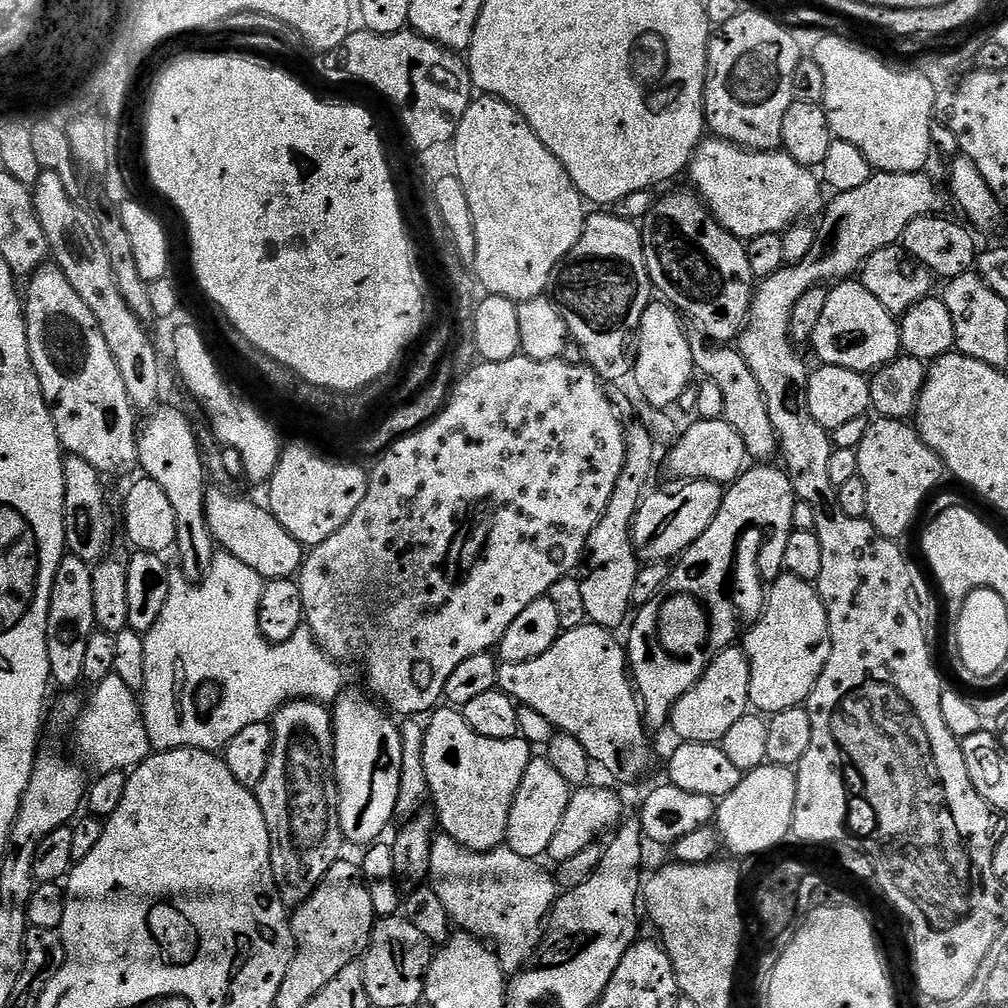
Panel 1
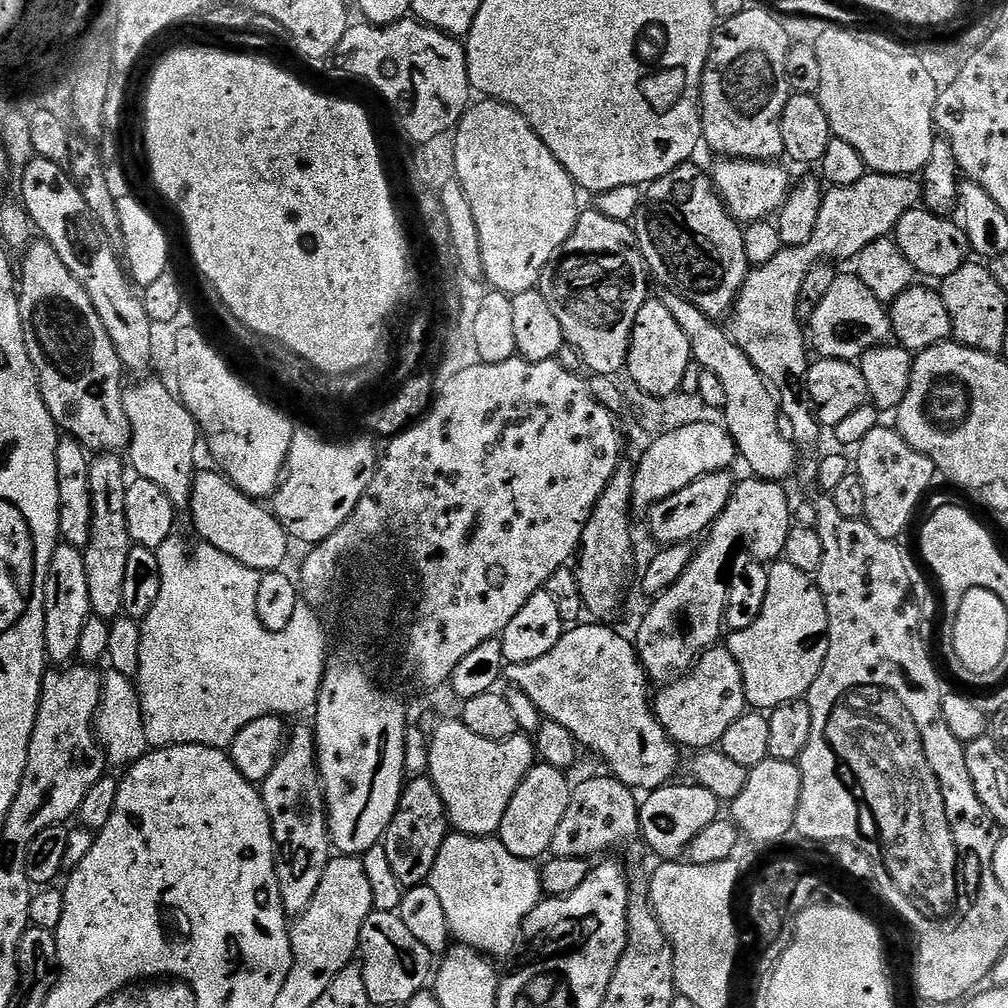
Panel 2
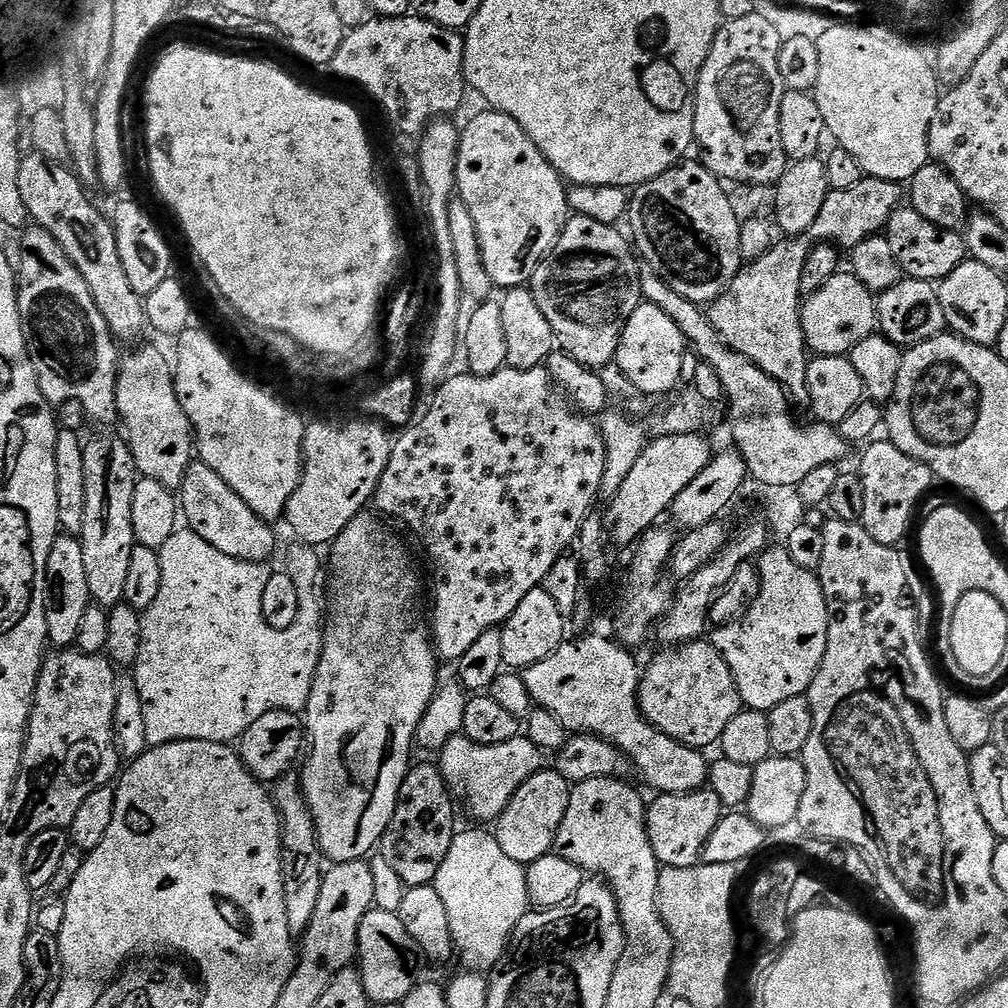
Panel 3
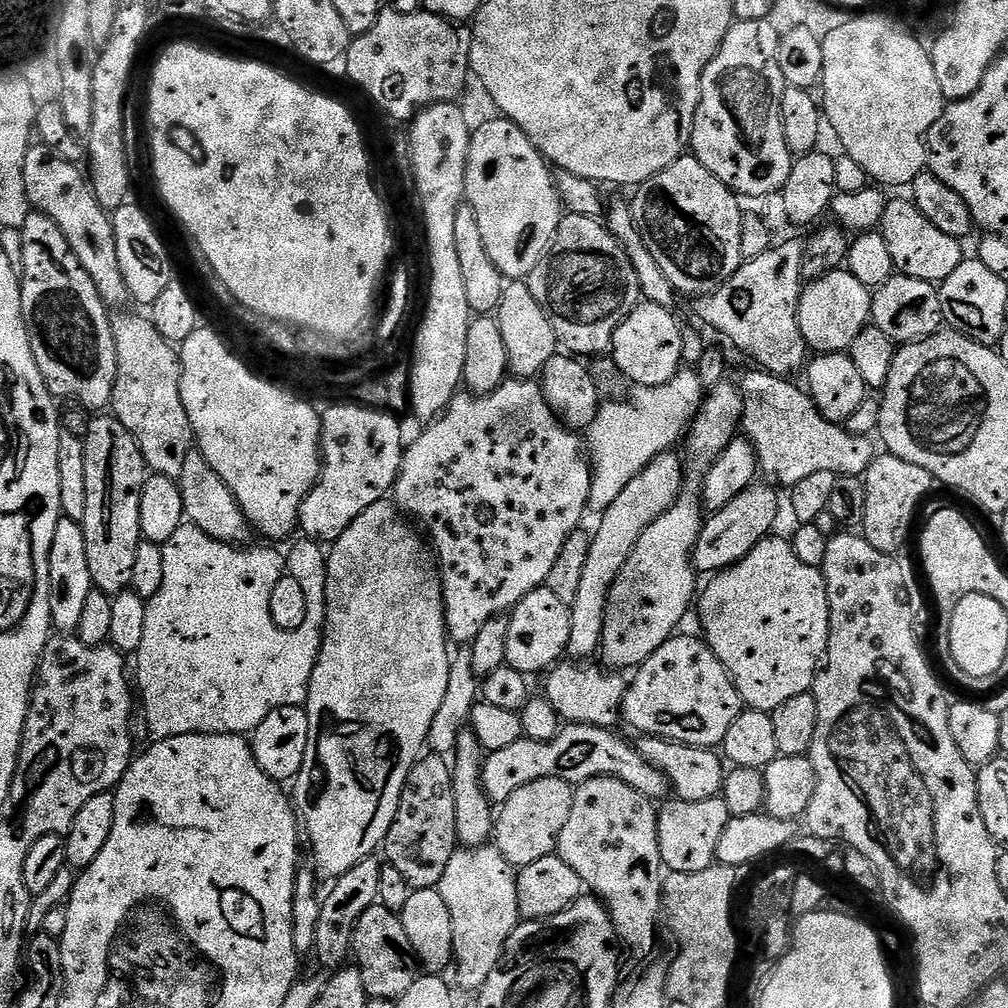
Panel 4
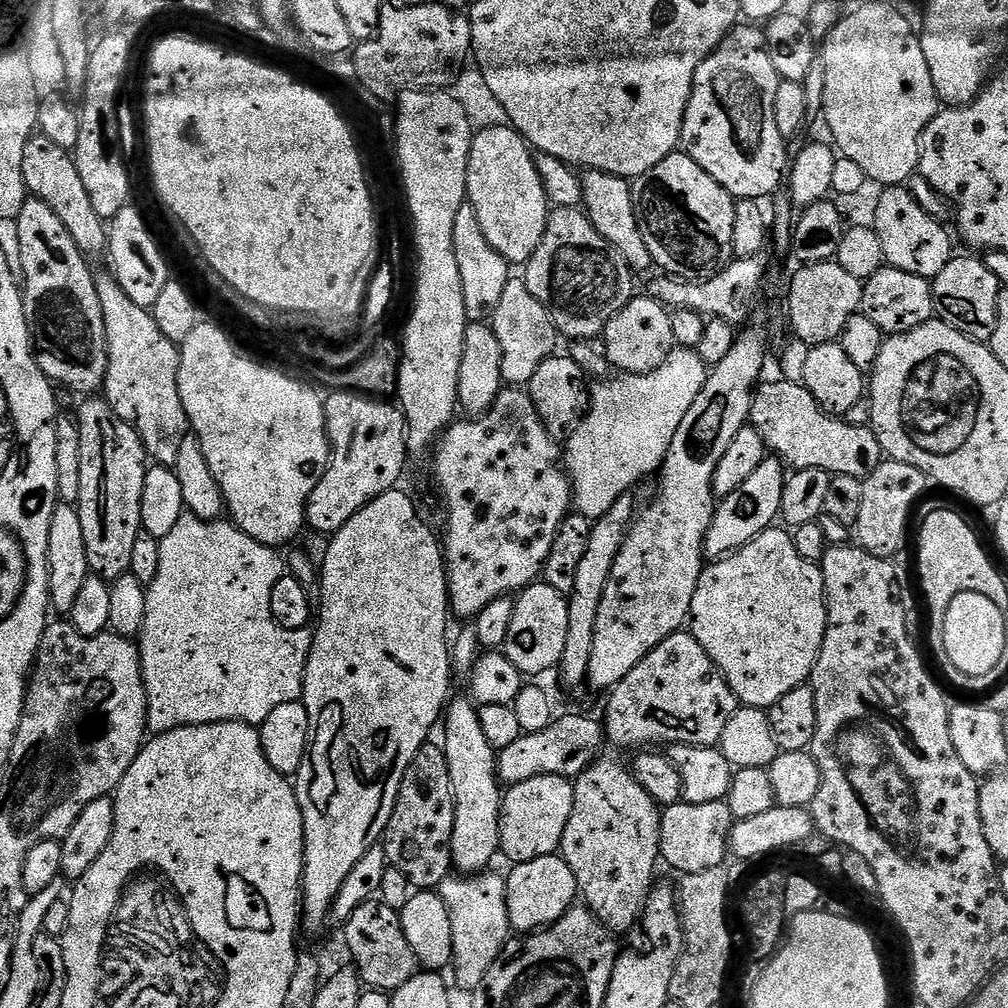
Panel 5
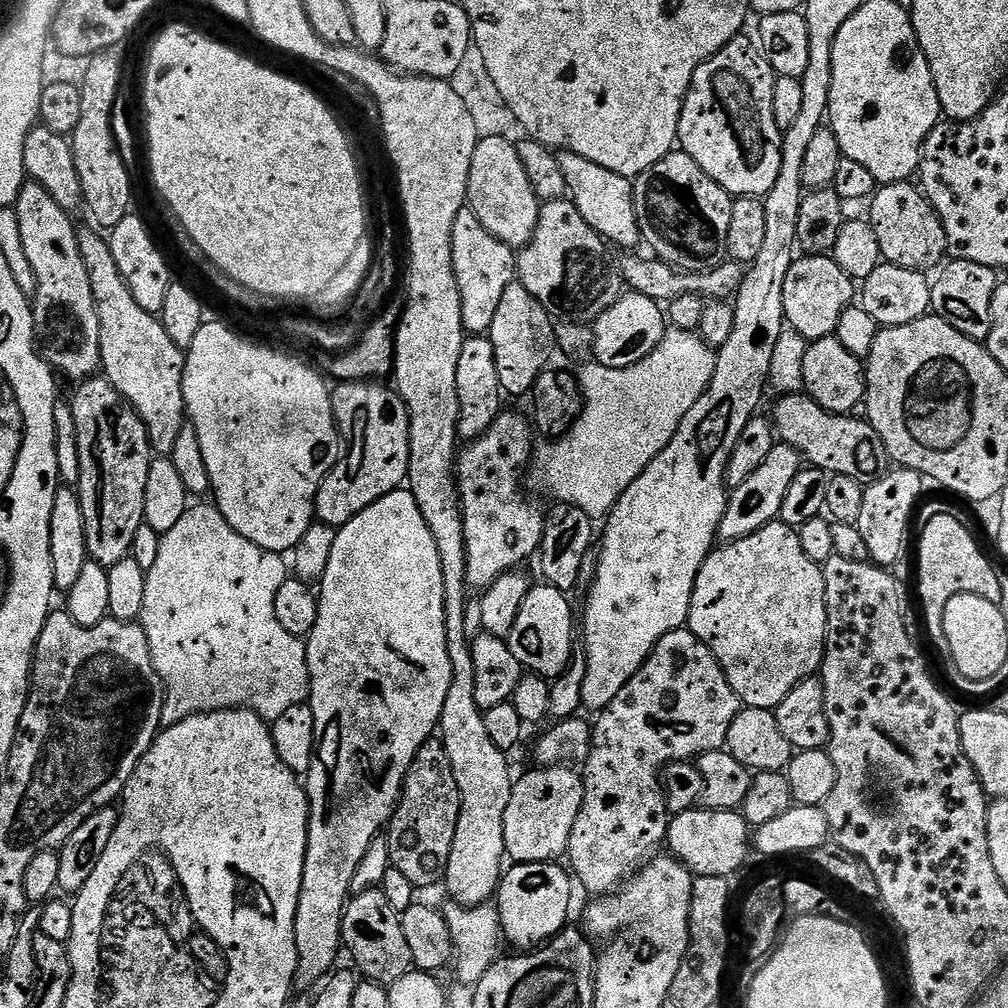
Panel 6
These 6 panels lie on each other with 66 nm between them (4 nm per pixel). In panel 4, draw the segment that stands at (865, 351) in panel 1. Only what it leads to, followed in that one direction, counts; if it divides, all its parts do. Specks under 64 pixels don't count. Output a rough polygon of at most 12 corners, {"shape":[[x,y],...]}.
{"shape":[[846,270],[803,285],[796,313],[813,353],[847,353],[872,292]]}

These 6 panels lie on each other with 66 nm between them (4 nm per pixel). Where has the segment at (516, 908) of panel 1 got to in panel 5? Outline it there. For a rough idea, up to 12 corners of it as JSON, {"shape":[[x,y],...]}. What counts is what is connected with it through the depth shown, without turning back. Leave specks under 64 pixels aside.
{"shape":[[449,874],[451,967],[482,986],[510,939],[503,875]]}

